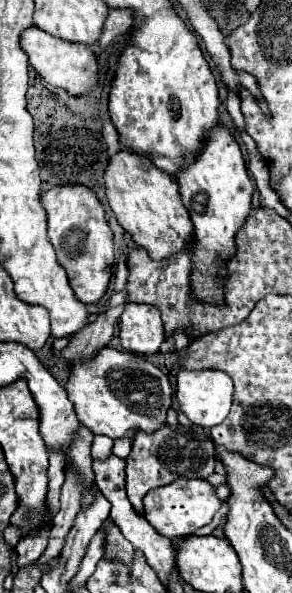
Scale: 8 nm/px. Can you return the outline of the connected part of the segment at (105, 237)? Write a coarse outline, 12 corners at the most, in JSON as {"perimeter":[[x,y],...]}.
{"perimeter":[[85,186],[41,194],[49,240],[77,300],[97,304],[115,256]]}

